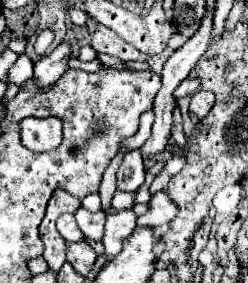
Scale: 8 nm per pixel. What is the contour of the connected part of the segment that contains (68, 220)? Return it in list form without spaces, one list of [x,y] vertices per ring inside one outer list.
[[[60,215],[58,219],[58,231],[66,241],[82,241],[84,235],[80,231],[80,227],[76,225],[74,215]]]

